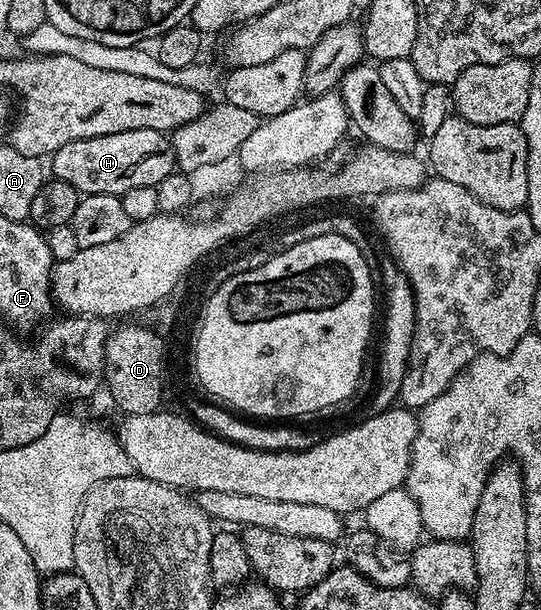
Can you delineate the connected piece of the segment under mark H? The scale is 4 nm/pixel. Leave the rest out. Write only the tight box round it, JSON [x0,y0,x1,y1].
[50,128,177,194]

